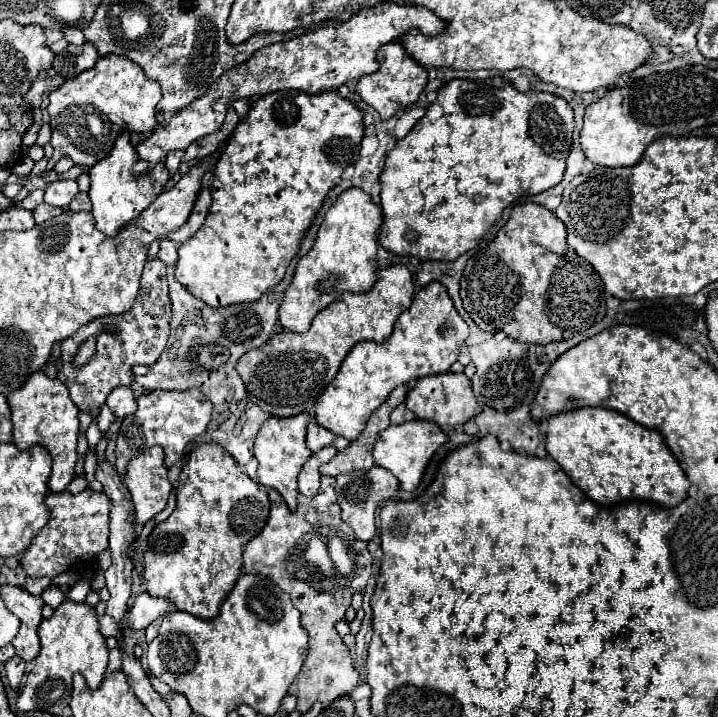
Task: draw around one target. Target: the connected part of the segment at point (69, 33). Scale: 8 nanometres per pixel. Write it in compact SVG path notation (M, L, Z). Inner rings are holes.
M66 26L64 28L64 38L70 42L70 44L84 44L86 38L82 34L82 30L78 26Z

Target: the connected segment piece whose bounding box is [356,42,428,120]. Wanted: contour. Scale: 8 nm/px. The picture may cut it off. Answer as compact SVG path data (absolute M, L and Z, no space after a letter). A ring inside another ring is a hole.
M390 42L390 44L382 46L378 62L380 62L380 70L376 74L362 76L356 84L356 92L360 94L360 98L366 104L370 104L380 114L382 120L388 120L398 110L404 110L404 108L408 108L410 104L414 104L418 100L420 92L428 84L428 72L412 56L406 56L404 46L398 44L398 42Z

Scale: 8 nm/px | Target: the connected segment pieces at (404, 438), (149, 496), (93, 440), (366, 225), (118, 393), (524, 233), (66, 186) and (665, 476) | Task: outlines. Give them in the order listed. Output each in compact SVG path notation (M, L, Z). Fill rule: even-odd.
M422 420L404 422L400 426L386 428L378 436L376 446L374 446L374 462L388 468L388 472L392 472L400 480L402 490L414 492L418 488L418 484L422 482L428 462L432 460L436 450L446 442L448 442L448 436L434 422L426 422L426 420L424 422Z
M152 446L150 450L130 460L126 472L126 486L132 494L136 518L140 524L146 524L150 518L166 508L172 484L168 480L164 450L160 446Z
M92 416L92 424L90 424L90 428L86 430L86 438L88 438L88 444L90 444L92 448L100 442L102 432L100 432L100 428L98 428L98 416Z
M360 188L344 190L328 208L318 230L312 250L300 258L294 280L284 292L280 304L280 322L290 332L306 332L312 318L332 304L344 292L366 292L376 282L378 262L376 232L382 224L382 212L370 202L370 196Z
M130 386L114 388L114 392L110 392L110 396L106 398L106 404L118 418L124 418L124 416L130 416L136 412L136 398L134 398Z
M520 202L498 236L466 262L460 280L464 310L486 332L506 332L528 344L550 344L584 334L606 314L602 280L566 244L566 226L544 206Z
M54 180L54 182L50 182L50 184L46 186L44 202L50 204L50 206L66 208L76 194L78 194L78 184L76 184L76 180Z
M580 408L552 416L546 430L546 450L562 466L572 484L602 506L648 500L662 508L674 508L688 496L690 482L662 442L662 434L614 410Z

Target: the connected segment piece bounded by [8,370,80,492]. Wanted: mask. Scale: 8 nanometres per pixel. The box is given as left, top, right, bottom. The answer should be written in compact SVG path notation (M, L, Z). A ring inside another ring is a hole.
M40 370L34 372L34 376L30 376L30 380L22 388L8 394L8 404L14 422L14 446L18 450L26 450L34 444L44 446L52 456L52 474L48 480L48 490L64 492L74 478L74 466L78 462L76 436L80 422L78 422L78 408L70 400L70 394L60 384L60 380L50 380Z

